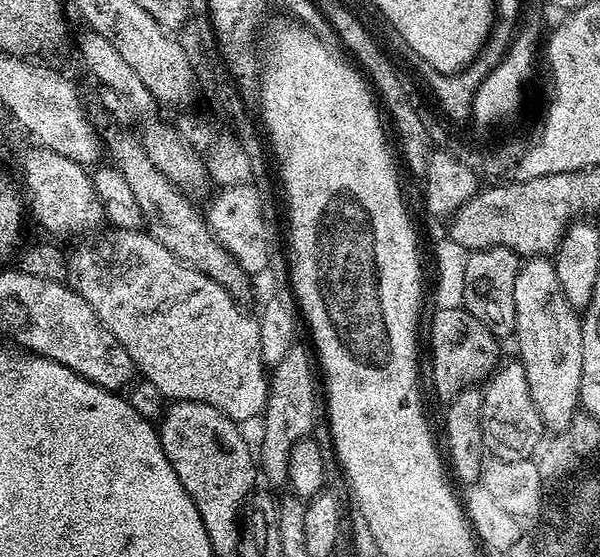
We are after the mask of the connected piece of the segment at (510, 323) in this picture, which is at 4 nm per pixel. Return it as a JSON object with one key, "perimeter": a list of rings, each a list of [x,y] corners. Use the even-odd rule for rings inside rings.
{"perimeter":[[[487,248],[472,251],[465,262],[465,294],[463,307],[477,322],[481,322],[496,338],[514,337],[517,322],[517,306],[513,302],[513,286],[517,286],[517,274],[521,257],[511,249]]]}

